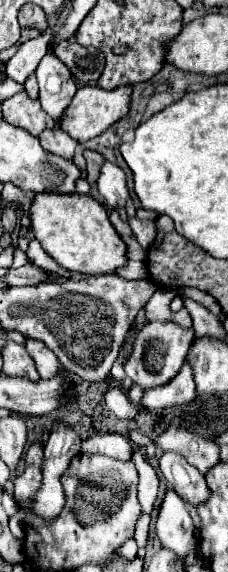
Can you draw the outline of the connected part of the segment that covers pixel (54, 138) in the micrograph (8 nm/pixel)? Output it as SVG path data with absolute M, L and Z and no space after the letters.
M52 128L48 132L40 132L40 144L44 150L52 152L52 154L58 154L62 158L68 158L72 160L74 156L74 148L78 146L78 142L74 138L70 138L64 130L60 128Z

